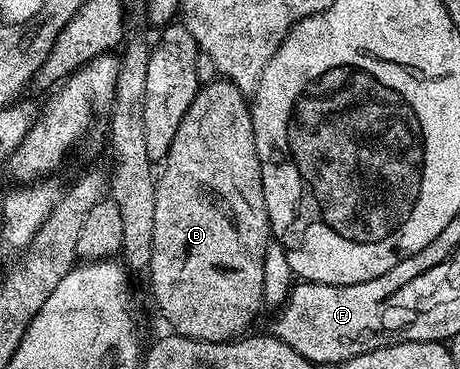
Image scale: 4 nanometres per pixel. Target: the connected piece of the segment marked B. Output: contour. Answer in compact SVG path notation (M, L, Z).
M218 77L214 82L199 86L196 97L192 101L192 105L188 105L188 113L184 113L184 121L180 121L180 129L176 129L176 137L172 137L172 145L168 149L164 160L166 168L162 171L162 176L157 176L157 187L155 189L155 220L153 222L152 243L150 251L150 262L148 264L148 272L150 271L150 291L154 294L154 299L158 302L158 307L162 310L162 315L171 323L173 330L177 334L188 337L189 339L199 339L200 341L208 341L209 343L228 343L247 334L250 322L258 315L258 310L263 310L262 294L264 293L264 253L266 247L272 241L272 232L270 230L270 218L268 217L268 209L264 205L264 185L262 184L262 170L260 169L260 161L256 153L256 145L254 144L254 130L252 129L252 117L248 106L247 96L230 80Z

